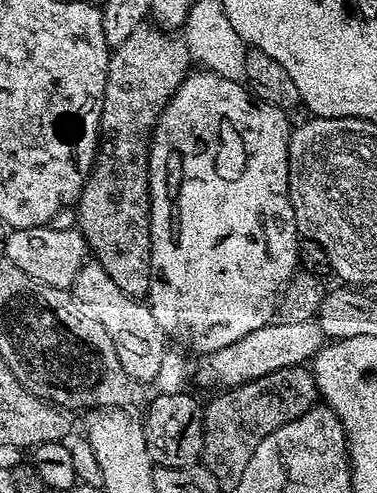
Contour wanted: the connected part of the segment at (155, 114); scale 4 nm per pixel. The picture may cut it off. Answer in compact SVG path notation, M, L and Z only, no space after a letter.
M142 24L108 59L104 107L96 160L88 183L74 207L75 225L88 241L95 261L106 268L110 280L133 296L148 292L152 260L152 203L148 200L148 153L156 121L172 94L190 72L194 59L183 37L152 24Z

